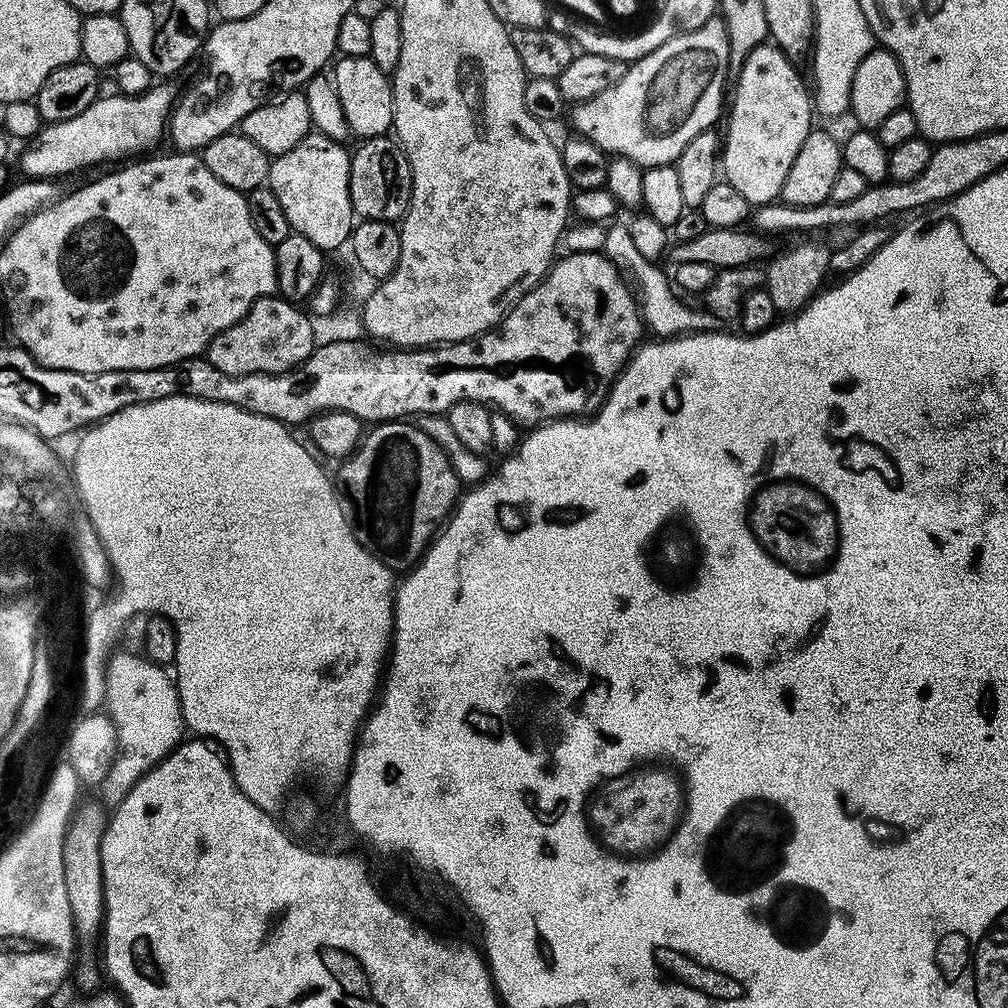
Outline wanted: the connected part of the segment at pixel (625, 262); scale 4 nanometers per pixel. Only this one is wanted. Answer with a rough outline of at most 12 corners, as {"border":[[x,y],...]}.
{"border":[[627,225],[607,227],[603,252],[632,272],[645,325],[672,336],[722,322],[676,296],[661,265],[644,259]]}

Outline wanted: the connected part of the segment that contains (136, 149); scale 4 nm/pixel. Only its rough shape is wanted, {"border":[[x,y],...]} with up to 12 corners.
{"border":[[177,89],[101,95],[23,145],[23,175],[51,180],[165,139]]}

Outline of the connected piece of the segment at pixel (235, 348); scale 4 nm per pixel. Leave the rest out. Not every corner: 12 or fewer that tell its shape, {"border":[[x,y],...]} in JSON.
{"border":[[263,296],[208,343],[226,374],[291,372],[312,352],[307,311]]}

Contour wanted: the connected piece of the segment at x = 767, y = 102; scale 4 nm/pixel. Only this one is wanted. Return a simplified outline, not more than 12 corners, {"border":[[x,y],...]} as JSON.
{"border":[[776,44],[734,81],[722,176],[780,200],[814,128],[805,77]]}

